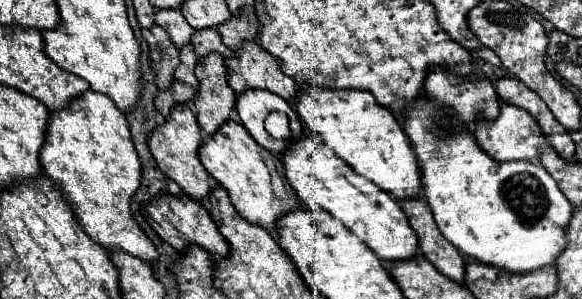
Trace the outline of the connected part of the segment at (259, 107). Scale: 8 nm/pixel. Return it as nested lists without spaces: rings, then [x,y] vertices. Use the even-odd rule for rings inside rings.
[[[249,89],[249,93],[239,93],[235,101],[235,111],[239,113],[239,119],[243,127],[251,133],[251,137],[275,155],[281,155],[291,141],[297,141],[301,137],[301,123],[291,103],[283,101],[275,93],[265,93],[265,89]],[[271,111],[283,111],[289,117],[291,139],[273,139],[265,131],[263,121]]]

